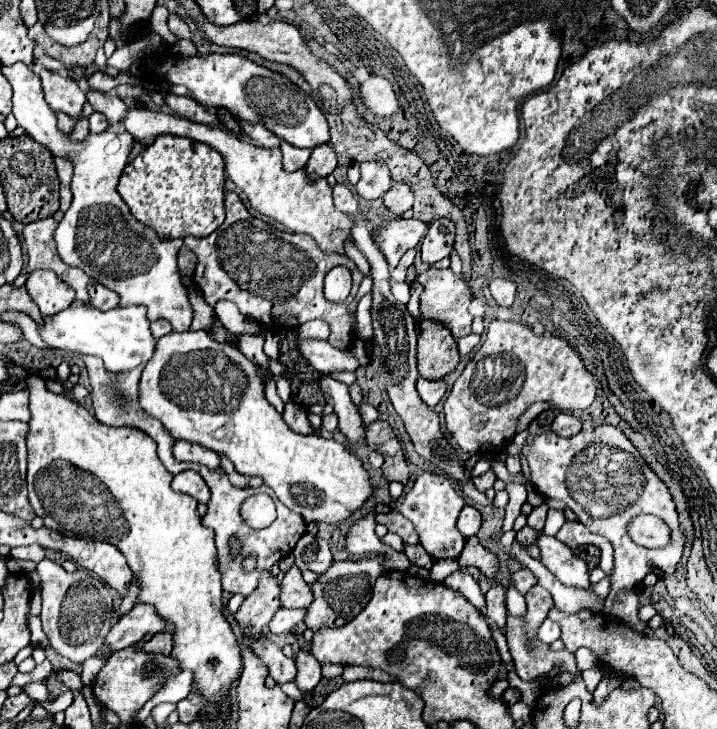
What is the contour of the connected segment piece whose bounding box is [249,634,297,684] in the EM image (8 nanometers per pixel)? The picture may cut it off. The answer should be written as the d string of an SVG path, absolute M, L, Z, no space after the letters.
M265 634L249 636L249 648L253 648L253 654L259 656L261 662L265 662L265 666L269 668L269 676L277 684L285 684L285 682L295 680L295 676L297 676L295 660L287 658L281 652L281 648L277 648Z

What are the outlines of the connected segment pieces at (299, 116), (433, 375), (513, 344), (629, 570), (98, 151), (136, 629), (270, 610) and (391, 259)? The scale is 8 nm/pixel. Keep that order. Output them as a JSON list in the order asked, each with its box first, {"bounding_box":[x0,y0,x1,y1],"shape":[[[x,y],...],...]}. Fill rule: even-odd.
[{"bounding_box":[147,54,329,148],"shape":[[[203,54],[203,56],[167,56],[149,62],[147,70],[169,84],[183,84],[193,98],[211,108],[225,108],[249,124],[263,124],[281,140],[297,148],[315,148],[329,142],[329,124],[317,104],[299,86],[289,82],[283,74],[263,68],[239,54]]]},{"bounding_box":[417,320,457,380],"shape":[[[435,320],[421,322],[421,336],[417,340],[417,360],[419,374],[427,380],[441,380],[457,368],[457,342],[443,324]]]},{"bounding_box":[445,320,597,452],"shape":[[[493,320],[487,328],[485,342],[469,360],[461,376],[455,380],[445,400],[445,428],[463,452],[499,452],[517,434],[517,416],[521,416],[521,412],[525,412],[531,404],[539,400],[549,400],[555,402],[559,410],[585,410],[595,400],[595,388],[597,386],[593,376],[587,372],[581,358],[563,338],[551,334],[537,336],[527,324],[521,322]]]},{"bounding_box":[527,424,687,614],"shape":[[[603,424],[591,432],[581,430],[573,438],[561,438],[553,432],[541,434],[531,444],[527,462],[531,468],[531,480],[543,496],[563,500],[565,506],[577,514],[577,520],[589,528],[589,532],[611,542],[615,550],[615,564],[609,574],[611,592],[605,598],[605,614],[611,614],[617,594],[623,590],[633,590],[635,584],[651,572],[651,568],[659,568],[665,574],[675,572],[675,566],[687,546],[687,536],[681,532],[675,502],[663,480],[659,480],[657,474],[645,464],[643,456],[617,426]],[[639,514],[653,514],[669,524],[673,540],[667,548],[641,548],[629,538],[627,526]]]},{"bounding_box":[3,62,193,332],"shape":[[[21,62],[5,66],[3,72],[13,86],[13,116],[17,118],[17,124],[39,144],[49,148],[53,156],[67,158],[75,168],[71,180],[73,202],[55,230],[61,260],[69,266],[79,266],[91,278],[117,292],[121,298],[119,306],[141,304],[147,308],[149,322],[165,318],[171,322],[173,330],[185,332],[193,319],[193,308],[177,268],[177,252],[183,246],[183,240],[159,240],[153,228],[147,228],[133,218],[117,192],[119,178],[133,146],[133,136],[129,136],[129,132],[117,134],[105,130],[99,134],[91,132],[81,142],[71,140],[69,134],[57,126],[57,116],[43,98],[39,76]]]},{"bounding_box":[97,604,167,656],"shape":[[[137,604],[111,628],[105,646],[97,654],[111,656],[113,652],[139,642],[145,634],[159,634],[165,630],[167,630],[167,620],[161,618],[151,604]]]},{"bounding_box":[235,572,281,634],"shape":[[[261,572],[261,580],[257,588],[243,600],[241,608],[235,612],[235,620],[243,626],[245,634],[259,634],[263,626],[269,624],[271,616],[275,616],[277,608],[281,608],[281,584],[273,576],[273,572]]]},{"bounding_box":[373,218,427,270],"shape":[[[395,218],[395,220],[385,220],[381,228],[373,230],[373,240],[377,242],[379,250],[383,252],[389,270],[395,270],[397,262],[401,256],[409,250],[415,248],[417,242],[423,240],[427,234],[427,224],[415,218]]]}]

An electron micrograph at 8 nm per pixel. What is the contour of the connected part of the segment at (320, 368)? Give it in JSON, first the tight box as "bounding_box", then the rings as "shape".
{"bounding_box":[297,338,359,374],"shape":[[[299,338],[297,346],[299,346],[301,356],[321,374],[329,374],[329,372],[335,372],[335,370],[355,372],[359,368],[359,360],[351,352],[337,350],[327,340]]]}

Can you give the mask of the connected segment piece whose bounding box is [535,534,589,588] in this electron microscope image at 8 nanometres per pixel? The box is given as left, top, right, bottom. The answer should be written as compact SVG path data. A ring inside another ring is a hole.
M545 534L537 536L535 546L541 550L541 564L551 570L559 582L589 588L589 568L581 558L573 556L569 546Z

